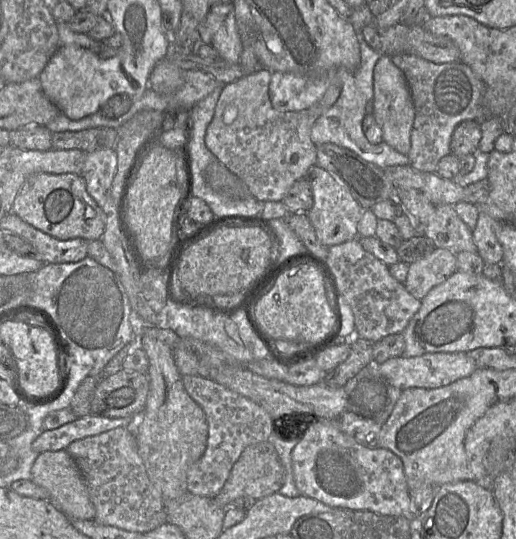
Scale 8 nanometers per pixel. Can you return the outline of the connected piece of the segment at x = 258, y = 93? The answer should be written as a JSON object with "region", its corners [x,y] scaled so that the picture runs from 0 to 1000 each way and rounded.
{"region":[[[502,128],[465,147],[430,158],[411,224],[397,247],[397,269],[417,293],[461,327],[481,349],[488,365],[502,375],[547,373],[568,340],[591,328],[595,315],[612,304],[612,269],[601,256],[609,226],[630,210],[653,186],[659,160],[638,158],[624,182],[603,199],[578,208],[541,208],[525,193],[521,154],[527,134]]]}

